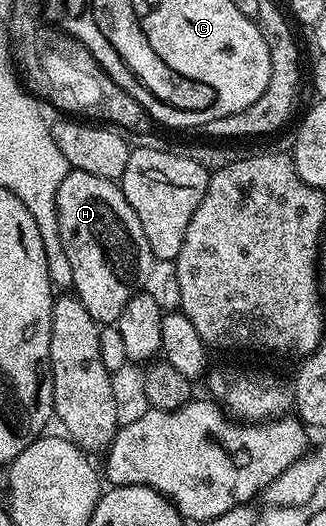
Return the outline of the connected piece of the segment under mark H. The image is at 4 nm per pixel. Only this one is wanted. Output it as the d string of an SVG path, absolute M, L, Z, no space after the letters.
M77 169L62 179L56 210L62 247L66 247L70 268L74 270L74 295L101 326L113 324L130 298L141 292L152 277L154 258L142 232L142 223L138 223L134 207L126 203L126 195L117 182Z

